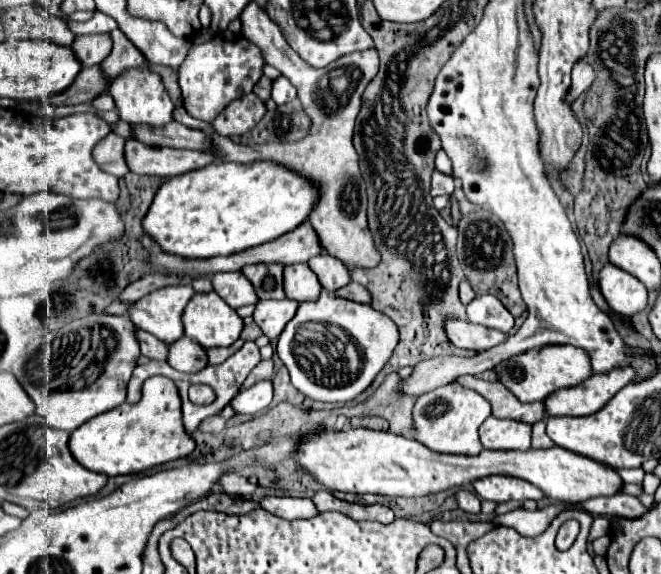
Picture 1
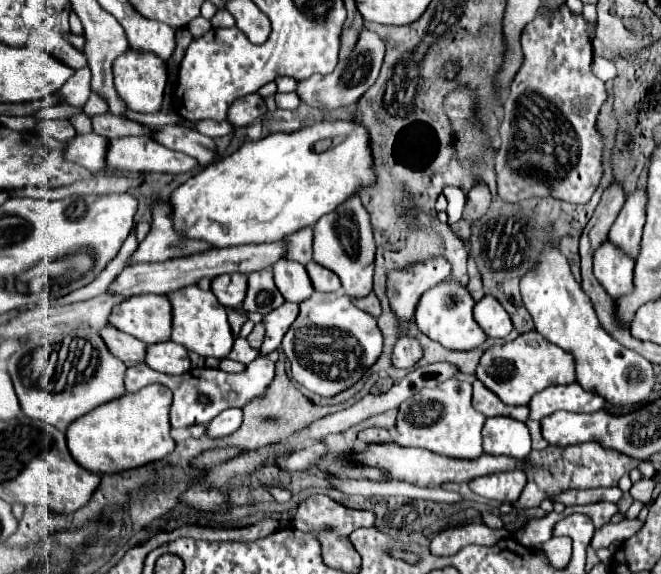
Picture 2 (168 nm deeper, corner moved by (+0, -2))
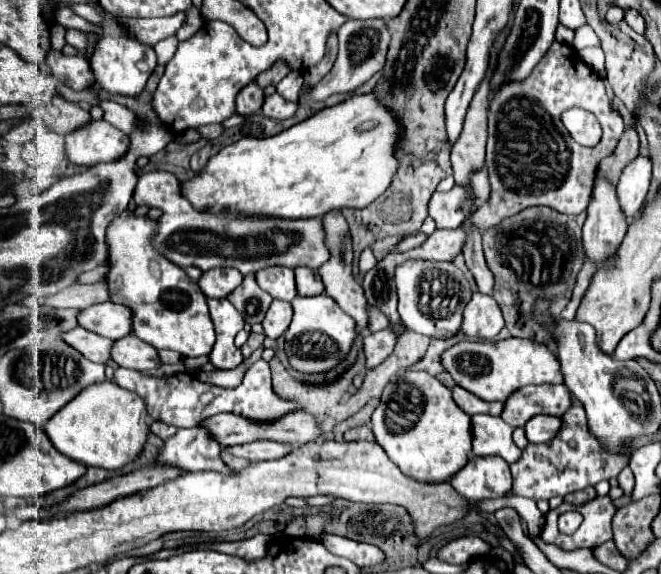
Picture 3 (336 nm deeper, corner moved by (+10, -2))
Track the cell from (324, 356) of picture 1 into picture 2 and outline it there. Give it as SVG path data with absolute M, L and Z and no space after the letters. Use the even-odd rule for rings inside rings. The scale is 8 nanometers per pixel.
M313 293L301 303L301 313L287 331L281 349L291 361L293 377L303 387L317 395L333 397L357 383L379 359L383 337L377 319L357 309L345 293Z

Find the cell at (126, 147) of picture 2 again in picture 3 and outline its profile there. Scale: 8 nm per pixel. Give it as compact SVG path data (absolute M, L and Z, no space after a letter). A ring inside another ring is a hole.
M91 121L87 127L65 135L65 149L75 165L93 167L125 157L131 149L131 139L105 121Z

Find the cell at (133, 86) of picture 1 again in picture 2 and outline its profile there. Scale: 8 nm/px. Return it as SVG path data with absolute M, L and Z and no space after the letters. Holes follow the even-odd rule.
M127 49L121 57L115 59L113 75L115 75L115 89L131 111L155 113L155 111L161 109L163 89L165 89L165 83L167 83L167 67L165 67L163 59L155 57L155 53Z

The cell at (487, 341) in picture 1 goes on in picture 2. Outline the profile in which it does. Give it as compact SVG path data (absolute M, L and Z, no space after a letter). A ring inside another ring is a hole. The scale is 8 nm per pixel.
M445 279L421 295L415 309L415 323L423 335L431 337L433 341L441 343L447 349L457 349L457 351L475 349L485 341L485 333L473 319L473 305L475 301L467 291L467 285Z

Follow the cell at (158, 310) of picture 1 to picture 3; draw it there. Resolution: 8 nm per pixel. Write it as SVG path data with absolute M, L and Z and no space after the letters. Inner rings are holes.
M105 301L81 311L79 325L113 341L133 333L133 311L125 305Z

